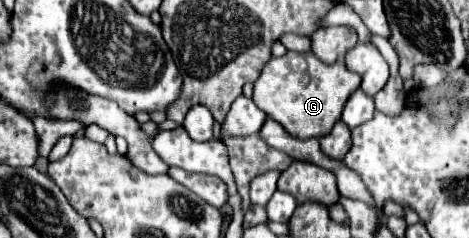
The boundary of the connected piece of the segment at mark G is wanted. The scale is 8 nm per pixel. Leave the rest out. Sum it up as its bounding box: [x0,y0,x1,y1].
[254,51,360,139]

